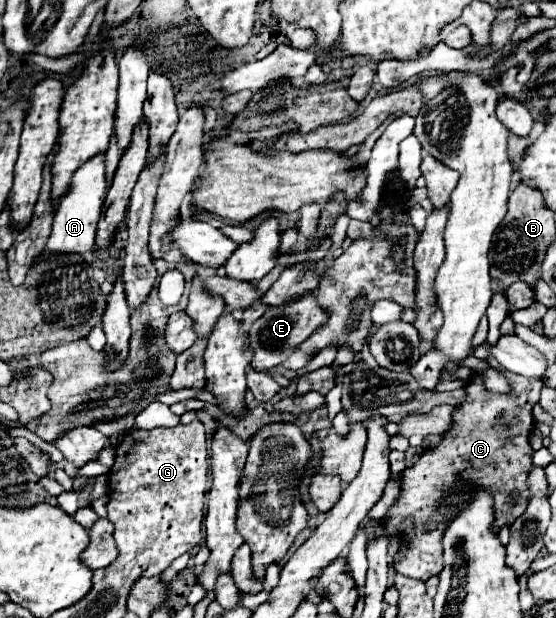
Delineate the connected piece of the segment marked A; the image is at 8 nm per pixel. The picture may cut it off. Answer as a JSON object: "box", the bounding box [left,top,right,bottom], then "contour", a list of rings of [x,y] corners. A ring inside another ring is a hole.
{"box":[42,155,106,259],"contour":[[[104,155],[92,157],[82,169],[78,169],[72,177],[72,185],[68,193],[60,199],[56,215],[54,215],[54,225],[52,225],[52,235],[42,251],[42,259],[48,259],[54,253],[86,253],[92,251],[94,239],[96,239],[96,223],[100,217],[102,209],[102,197],[106,193],[106,177],[104,177]]]}

